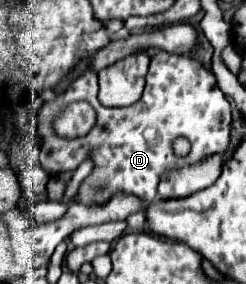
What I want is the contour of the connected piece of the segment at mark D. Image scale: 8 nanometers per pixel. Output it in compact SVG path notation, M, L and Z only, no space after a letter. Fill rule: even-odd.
M168 51L154 53L142 99L136 105L120 109L102 107L96 97L96 73L84 73L64 95L46 103L46 125L40 125L44 137L40 167L48 173L60 173L76 169L86 157L92 157L94 171L80 185L76 195L78 203L106 203L118 191L132 193L144 203L152 203L160 175L166 169L192 165L212 153L224 153L230 143L230 103L218 89L214 75L206 73L202 67L196 73L196 67L196 61L190 57L170 55ZM72 101L88 101L96 111L96 123L88 135L68 139L56 135L52 123ZM176 137L186 137L190 141L190 153L186 157L174 157L172 143Z

